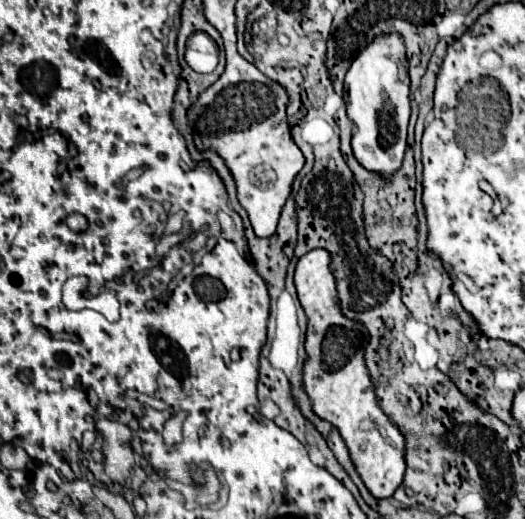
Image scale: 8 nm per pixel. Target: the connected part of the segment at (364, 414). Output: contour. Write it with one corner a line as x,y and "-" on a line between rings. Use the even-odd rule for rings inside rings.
320,248
306,252
296,264
294,286
308,318
302,388
312,402
314,414
340,432
348,446
350,460
368,492
378,500
390,498
402,484
406,470
404,438
386,414
382,414
374,398
374,386
362,362
368,338
360,330
360,322
342,318
342,312
338,310
338,298
334,298
334,276
330,274
330,254

